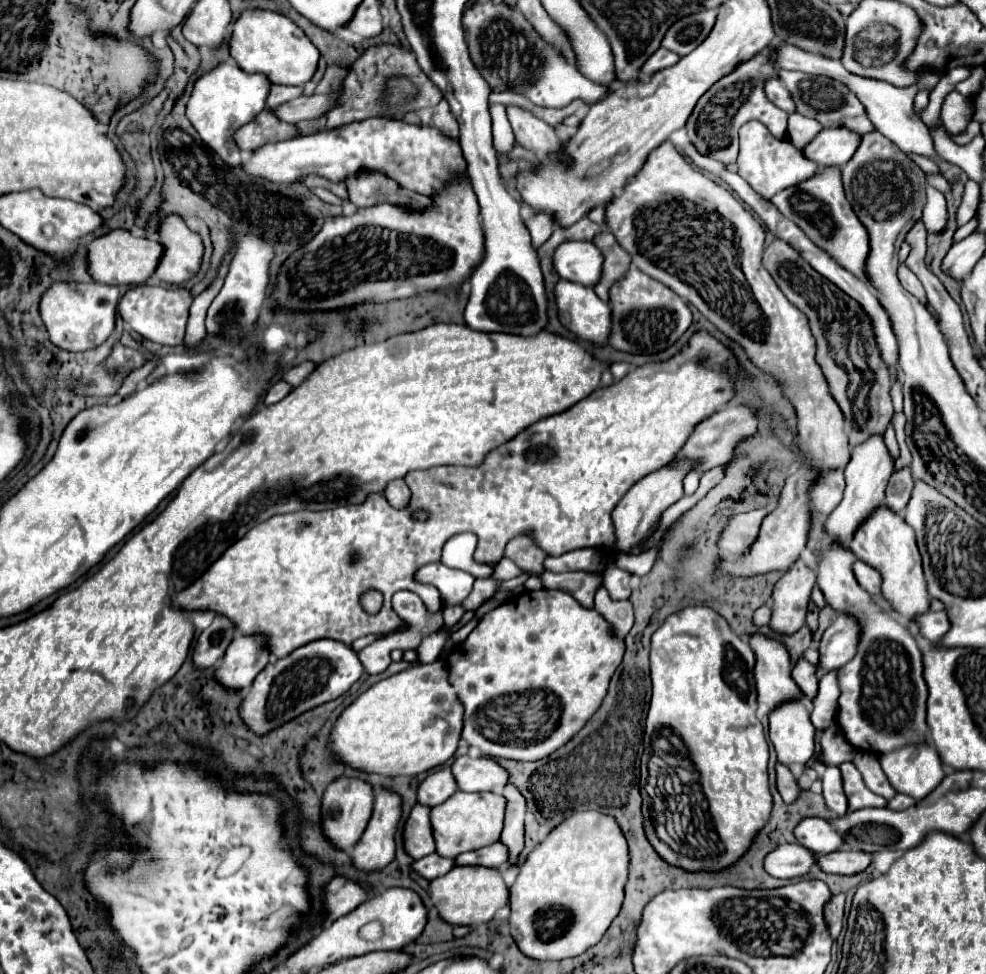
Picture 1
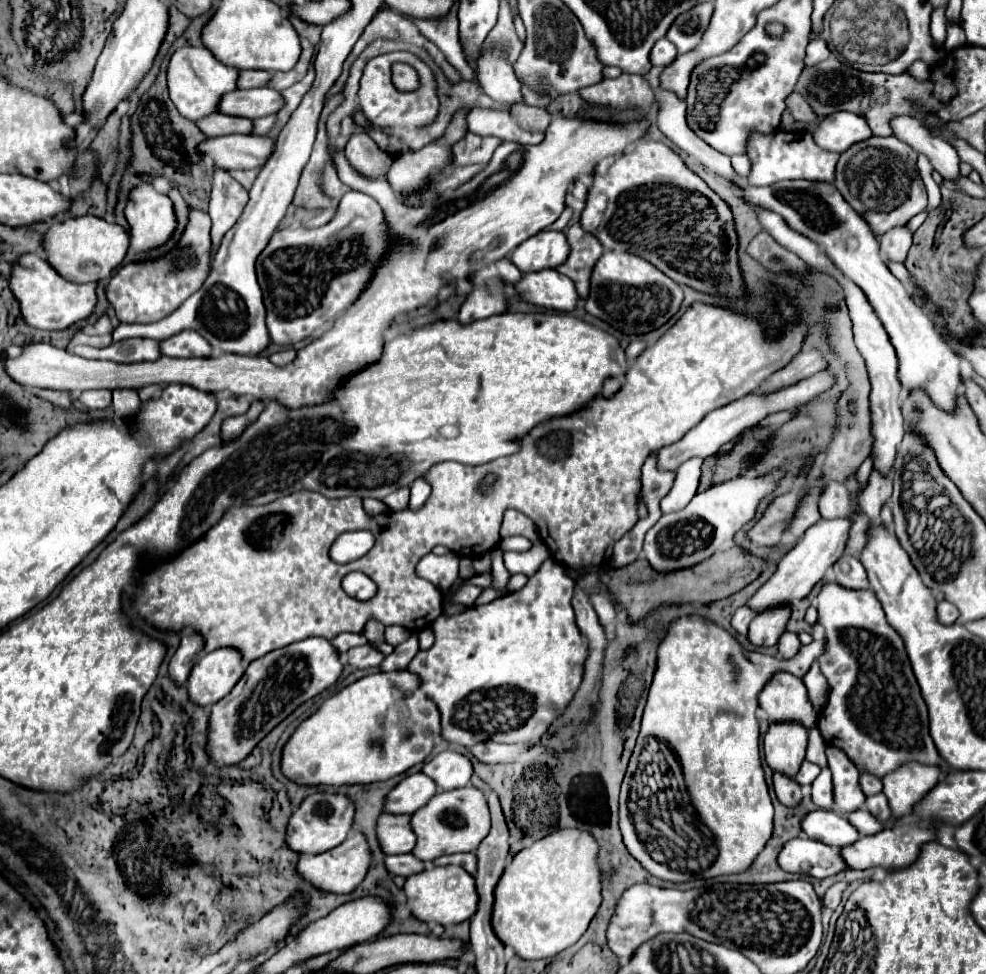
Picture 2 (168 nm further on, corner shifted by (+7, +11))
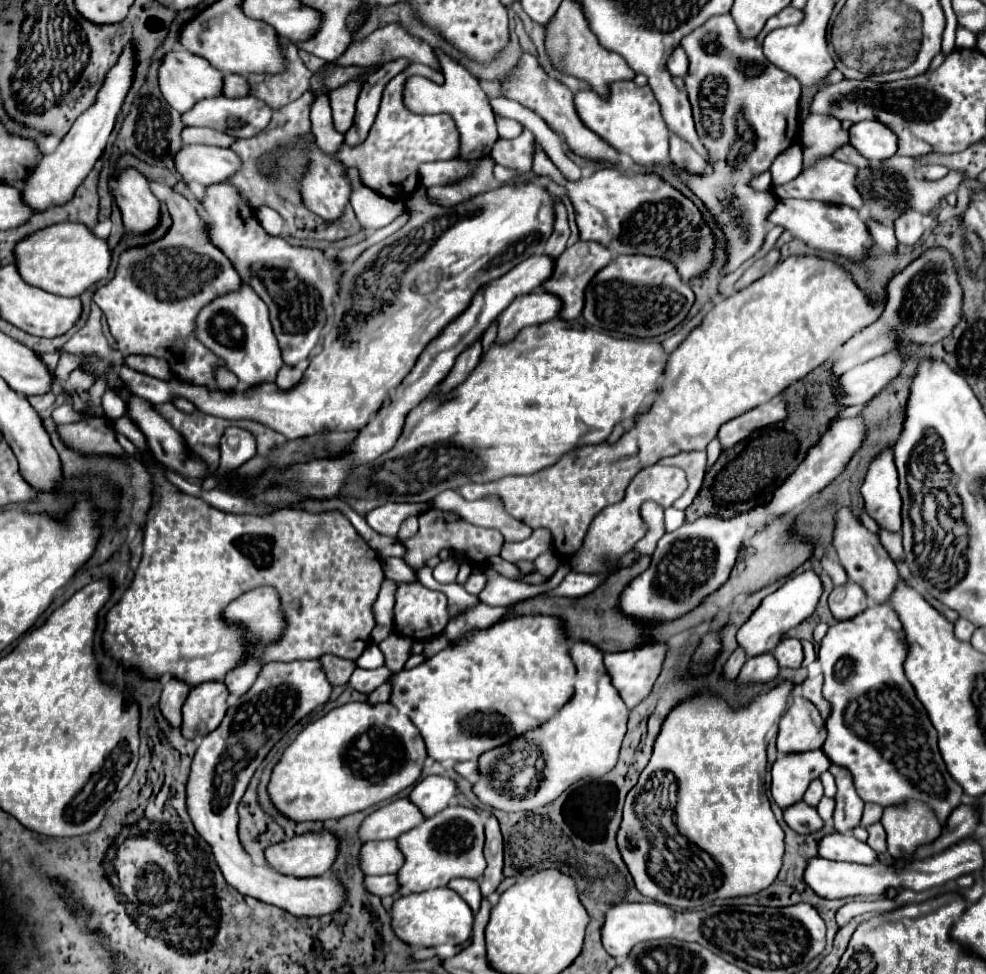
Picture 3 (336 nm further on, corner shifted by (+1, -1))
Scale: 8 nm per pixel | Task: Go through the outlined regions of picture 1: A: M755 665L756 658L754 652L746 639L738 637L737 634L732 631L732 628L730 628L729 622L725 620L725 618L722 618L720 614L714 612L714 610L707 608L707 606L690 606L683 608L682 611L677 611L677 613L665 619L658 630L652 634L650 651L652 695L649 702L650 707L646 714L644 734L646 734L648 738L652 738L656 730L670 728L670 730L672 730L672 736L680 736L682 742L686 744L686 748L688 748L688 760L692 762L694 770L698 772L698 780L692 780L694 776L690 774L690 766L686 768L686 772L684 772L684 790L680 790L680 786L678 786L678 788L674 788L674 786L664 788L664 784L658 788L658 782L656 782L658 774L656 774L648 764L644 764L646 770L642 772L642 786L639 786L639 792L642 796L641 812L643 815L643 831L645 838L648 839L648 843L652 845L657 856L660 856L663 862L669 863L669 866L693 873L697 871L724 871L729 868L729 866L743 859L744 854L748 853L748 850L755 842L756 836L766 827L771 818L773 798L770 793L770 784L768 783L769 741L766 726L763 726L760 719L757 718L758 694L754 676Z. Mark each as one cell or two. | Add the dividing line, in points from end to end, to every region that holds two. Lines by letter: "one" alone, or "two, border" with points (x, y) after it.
A: one

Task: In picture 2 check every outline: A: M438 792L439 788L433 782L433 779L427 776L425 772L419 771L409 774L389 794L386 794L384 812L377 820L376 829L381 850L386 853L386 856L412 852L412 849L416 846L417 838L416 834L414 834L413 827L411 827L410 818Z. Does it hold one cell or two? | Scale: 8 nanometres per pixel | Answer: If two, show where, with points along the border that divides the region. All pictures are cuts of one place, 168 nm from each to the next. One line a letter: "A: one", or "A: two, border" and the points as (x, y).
A: two, border (384, 812), (408, 813), (412, 815)

